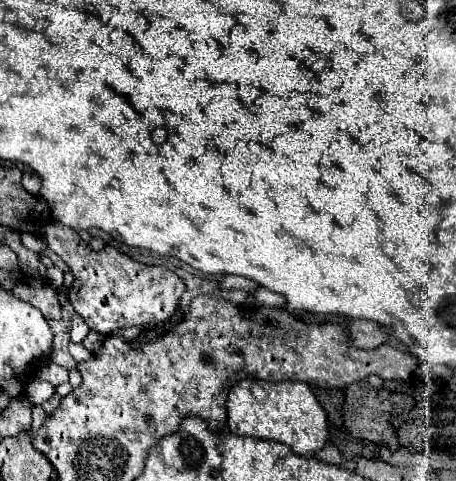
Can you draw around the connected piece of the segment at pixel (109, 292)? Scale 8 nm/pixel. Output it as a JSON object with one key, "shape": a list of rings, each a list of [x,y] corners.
{"shape":[[[57,221],[45,227],[45,239],[47,247],[71,267],[75,281],[67,291],[67,299],[93,331],[107,335],[131,325],[159,325],[175,313],[185,283],[173,271],[159,265],[137,263],[113,245],[105,245],[103,251],[95,253],[77,231]]]}

